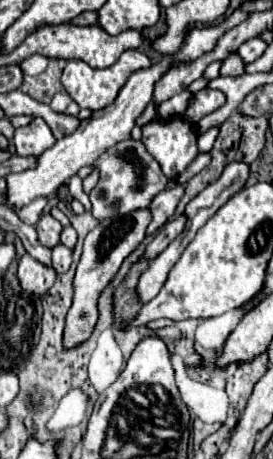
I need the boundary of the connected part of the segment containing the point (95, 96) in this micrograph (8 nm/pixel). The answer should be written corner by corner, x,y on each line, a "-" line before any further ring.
140,50
122,52
122,56
116,60
116,64
112,64
110,68
104,68
104,70
90,68
82,60
70,60
62,72
62,86
80,108
88,108
94,112
94,110
102,110
110,102
114,102
114,98
118,96
118,90
126,84
126,78
130,78
130,74
144,70
144,68
150,68
150,66
152,66
150,58
146,54
142,54

